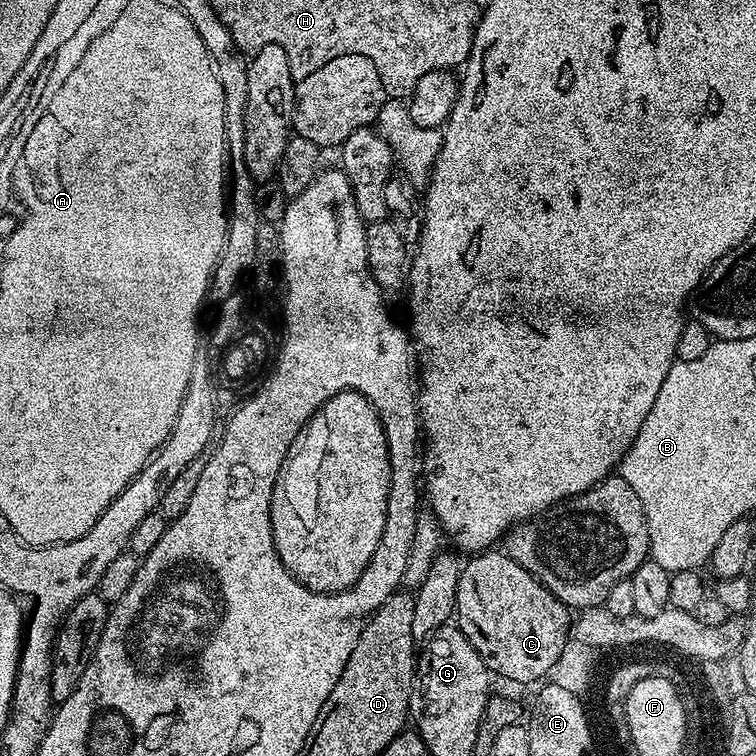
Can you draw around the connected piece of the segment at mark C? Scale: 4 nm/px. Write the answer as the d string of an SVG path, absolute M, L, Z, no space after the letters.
M485 550L473 555L469 564L465 563L458 578L455 623L467 636L470 646L478 650L484 659L489 673L505 676L508 680L517 680L520 684L528 684L531 680L543 681L544 675L551 673L564 655L564 647L570 641L570 609L555 594L546 590L538 578L534 578L518 562L508 557L507 551Z

